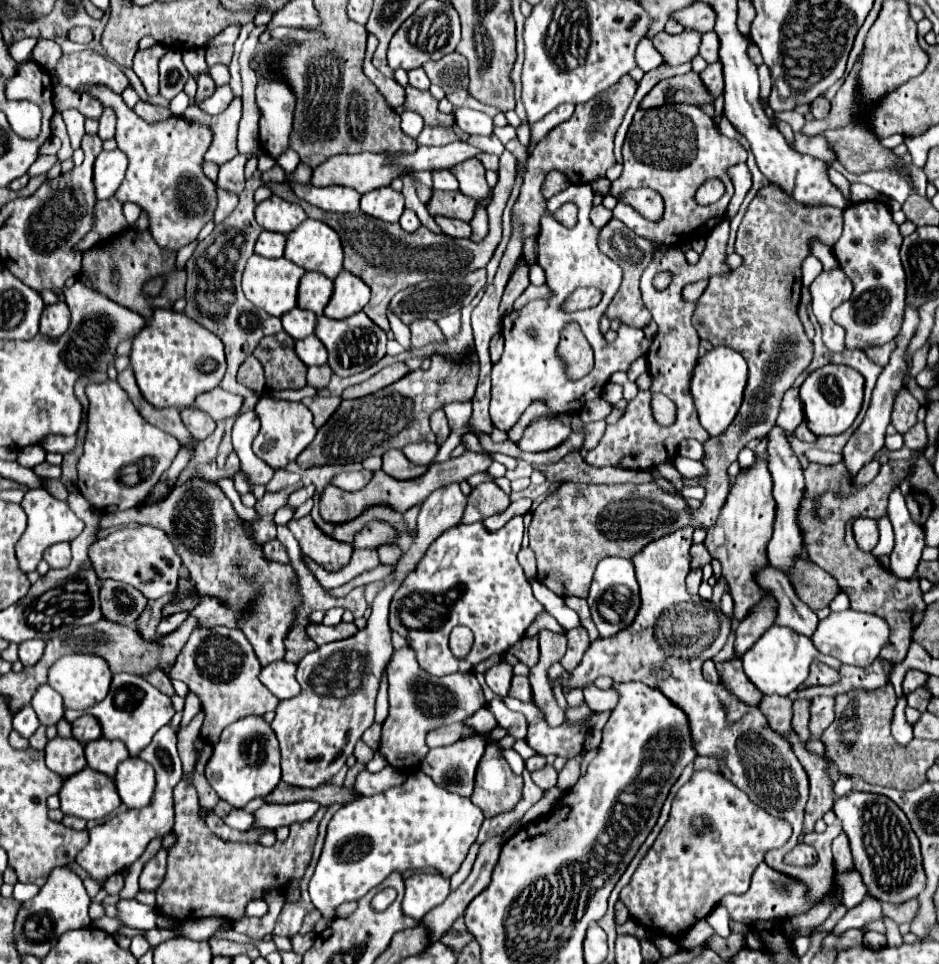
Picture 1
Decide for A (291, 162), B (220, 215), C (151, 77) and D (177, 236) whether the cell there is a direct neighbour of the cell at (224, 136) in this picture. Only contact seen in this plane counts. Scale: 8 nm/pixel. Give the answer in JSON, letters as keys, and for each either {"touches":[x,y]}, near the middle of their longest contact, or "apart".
{"A":"apart","B":"apart","C":"apart","D":{"touches":[204,126]}}

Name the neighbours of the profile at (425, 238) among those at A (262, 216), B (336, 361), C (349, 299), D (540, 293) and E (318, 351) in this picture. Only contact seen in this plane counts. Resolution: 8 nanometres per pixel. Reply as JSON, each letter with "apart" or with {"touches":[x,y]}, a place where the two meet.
{"A":{"touches":[292,202]},"B":{"touches":[373,322]},"C":{"touches":[363,281]},"D":"apart","E":"apart"}

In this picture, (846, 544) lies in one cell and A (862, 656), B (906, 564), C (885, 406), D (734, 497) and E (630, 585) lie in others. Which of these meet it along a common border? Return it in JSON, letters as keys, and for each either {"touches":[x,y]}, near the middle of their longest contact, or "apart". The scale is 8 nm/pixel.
{"A":{"touches":[878,616]},"B":{"touches":[888,496]},"C":{"touches":[844,473]},"D":"apart","E":"apart"}

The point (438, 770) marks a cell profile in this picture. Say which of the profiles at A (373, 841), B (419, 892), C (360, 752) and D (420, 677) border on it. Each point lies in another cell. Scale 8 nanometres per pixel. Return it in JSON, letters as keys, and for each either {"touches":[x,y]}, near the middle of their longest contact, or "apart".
{"A":{"touches":[442,784]},"B":"apart","C":"apart","D":{"touches":[424,759]}}

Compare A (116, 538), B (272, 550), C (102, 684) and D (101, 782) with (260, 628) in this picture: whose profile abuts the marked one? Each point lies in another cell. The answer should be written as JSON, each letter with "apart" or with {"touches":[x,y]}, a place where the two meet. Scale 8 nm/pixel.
{"A":{"touches":[168,538]},"B":{"touches":[272,559]},"C":"apart","D":"apart"}

